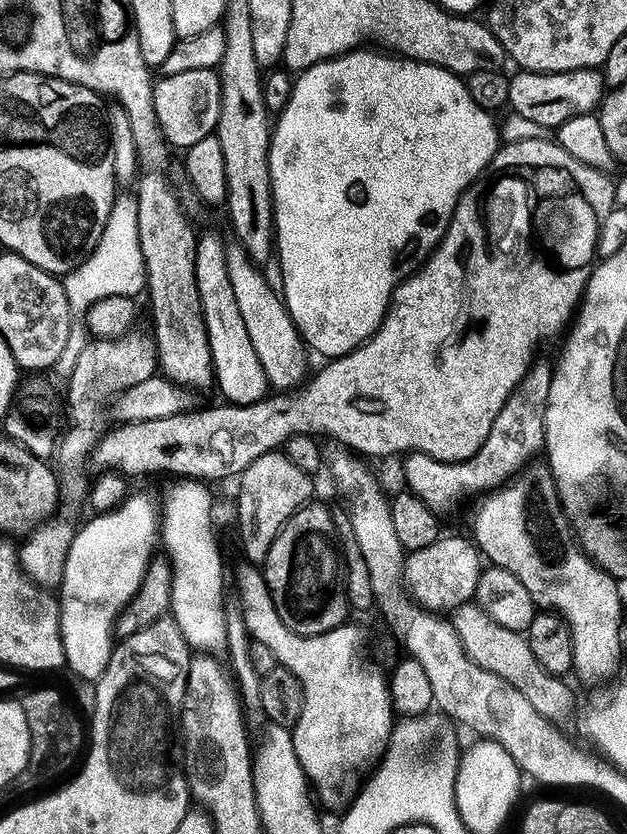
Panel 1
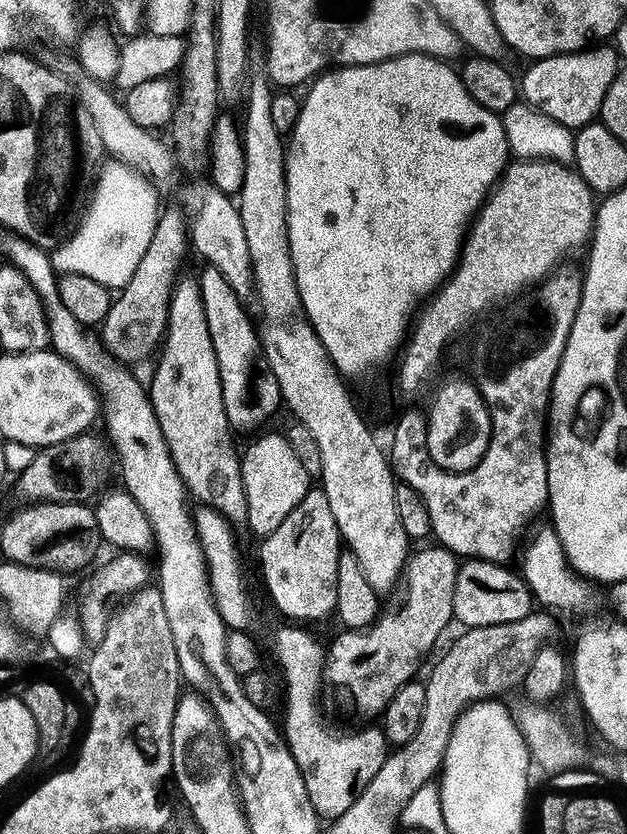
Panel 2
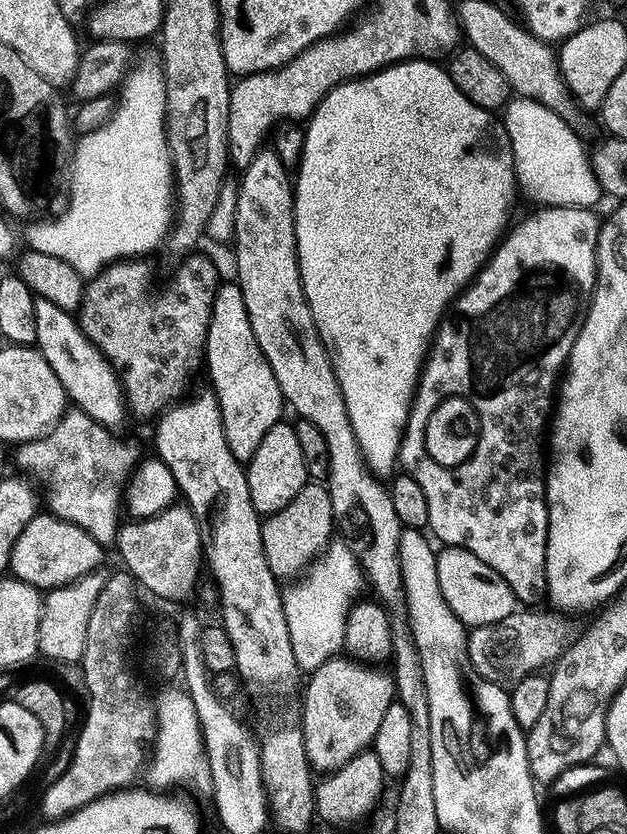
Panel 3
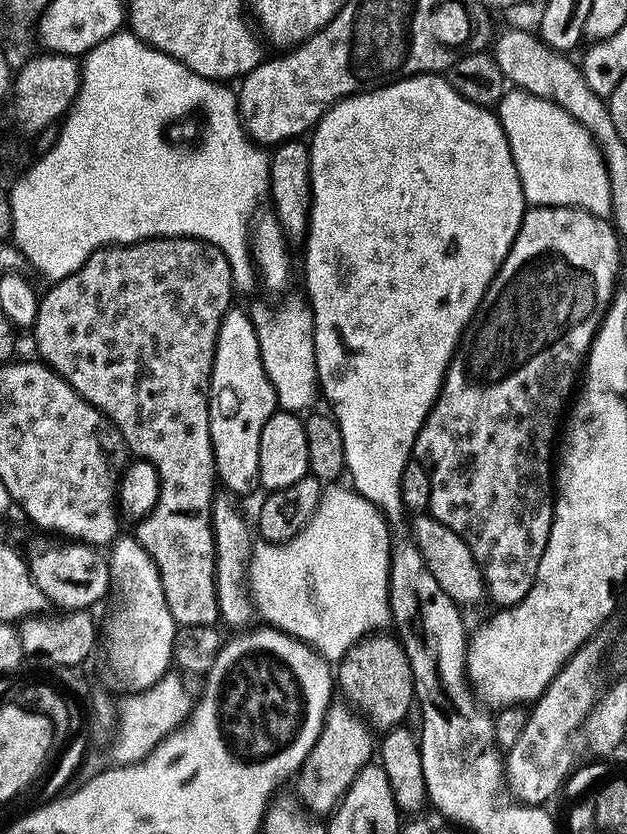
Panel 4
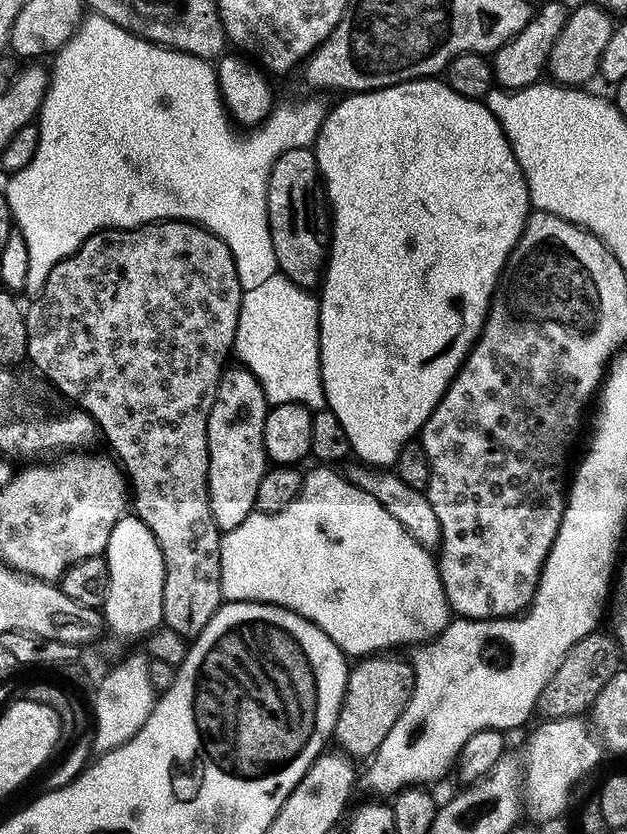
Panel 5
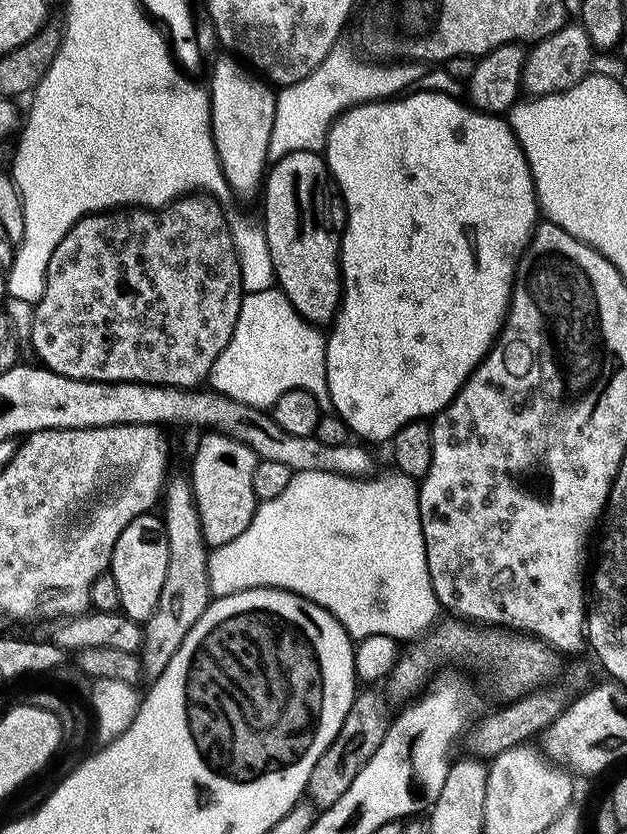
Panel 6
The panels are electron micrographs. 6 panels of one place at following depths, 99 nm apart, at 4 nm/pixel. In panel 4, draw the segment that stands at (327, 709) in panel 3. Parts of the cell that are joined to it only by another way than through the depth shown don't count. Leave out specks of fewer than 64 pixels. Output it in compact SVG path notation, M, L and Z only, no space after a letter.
M333 703L324 718L324 725L318 734L318 742L310 750L304 764L295 777L295 795L313 817L324 818L335 812L336 805L352 787L354 778L373 759L373 729L363 716L357 714L347 703Z

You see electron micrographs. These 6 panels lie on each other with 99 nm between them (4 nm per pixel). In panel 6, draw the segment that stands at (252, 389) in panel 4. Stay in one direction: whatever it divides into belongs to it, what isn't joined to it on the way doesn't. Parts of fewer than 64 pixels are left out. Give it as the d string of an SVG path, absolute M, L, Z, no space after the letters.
M212 430L201 436L204 437L192 456L190 479L204 541L209 549L213 549L234 542L234 538L238 538L254 518L258 503L254 494L254 470L258 457L250 446L223 432Z

